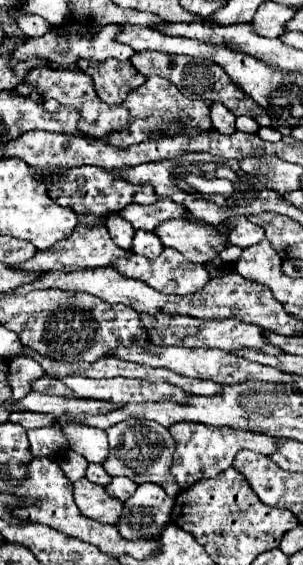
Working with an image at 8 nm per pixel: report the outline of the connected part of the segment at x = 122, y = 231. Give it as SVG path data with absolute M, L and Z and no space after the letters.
M112 213L112 217L108 217L106 223L112 241L120 247L120 249L128 249L132 251L132 237L134 237L134 229L132 225L128 225L128 221L120 219L116 213Z

